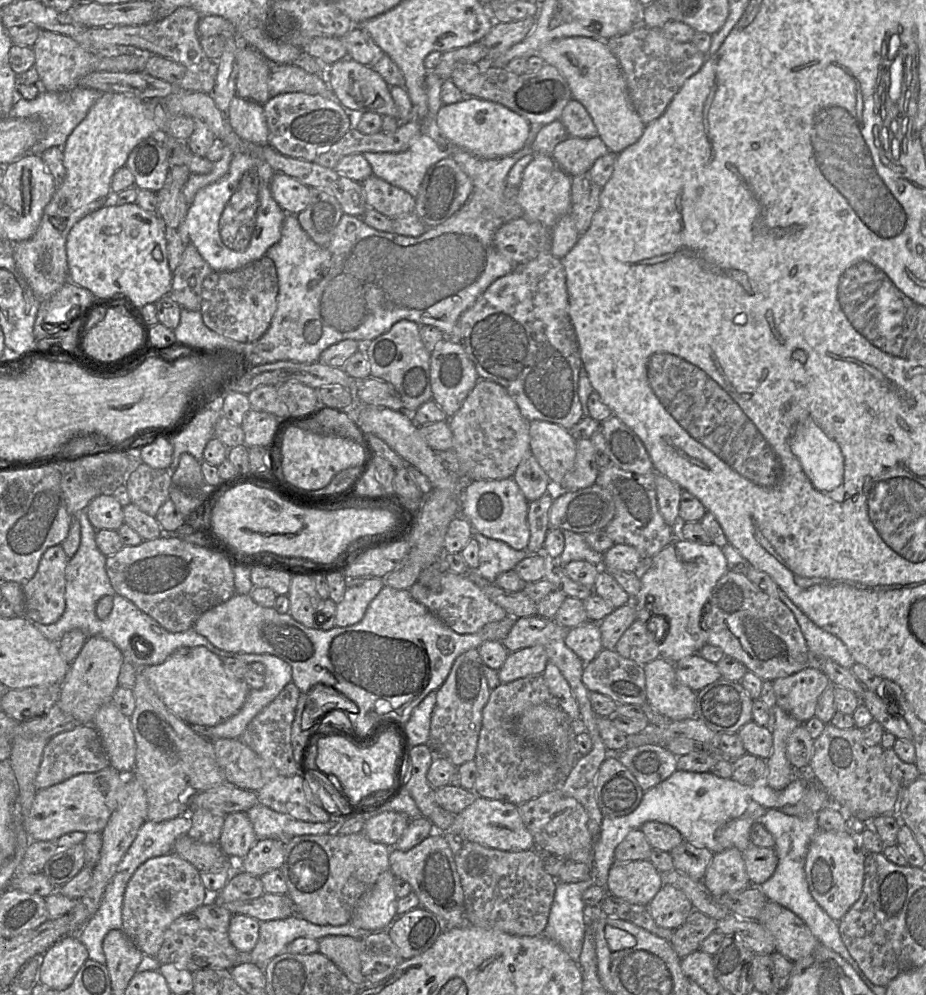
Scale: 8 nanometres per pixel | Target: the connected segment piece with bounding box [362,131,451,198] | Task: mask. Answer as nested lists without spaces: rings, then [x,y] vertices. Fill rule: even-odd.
[[[424,131],[404,152],[365,152],[362,155],[375,176],[415,198],[427,170],[440,160],[451,157],[451,151],[442,149]]]

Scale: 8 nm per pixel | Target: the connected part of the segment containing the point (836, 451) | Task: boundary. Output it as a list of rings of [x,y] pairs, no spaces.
[[[810,421],[808,427],[795,430],[790,447],[817,489],[832,490],[841,484],[844,478],[843,452]]]

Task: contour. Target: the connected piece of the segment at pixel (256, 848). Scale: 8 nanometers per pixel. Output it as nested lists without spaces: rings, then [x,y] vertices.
[[[272,838],[257,840],[246,857],[237,861],[238,869],[260,878],[273,869],[281,868],[285,841]]]

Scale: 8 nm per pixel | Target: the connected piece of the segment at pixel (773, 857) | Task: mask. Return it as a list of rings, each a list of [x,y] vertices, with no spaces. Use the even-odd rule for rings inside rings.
[[[750,845],[742,854],[753,885],[763,884],[774,874],[778,865],[778,856],[774,848]]]

